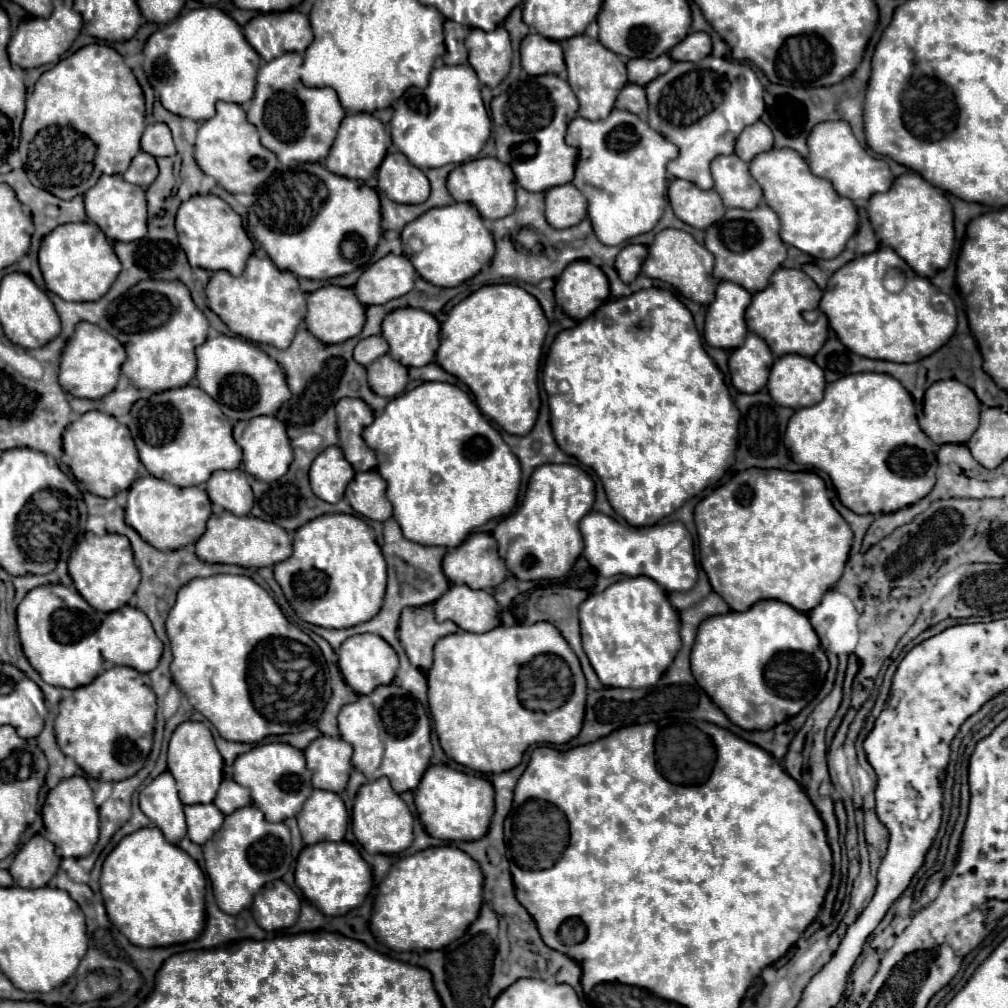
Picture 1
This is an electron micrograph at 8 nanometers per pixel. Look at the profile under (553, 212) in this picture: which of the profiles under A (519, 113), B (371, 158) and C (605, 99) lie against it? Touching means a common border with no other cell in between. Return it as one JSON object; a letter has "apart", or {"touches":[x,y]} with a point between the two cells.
{"A":{"touches":[557,185]},"B":"apart","C":"apart"}

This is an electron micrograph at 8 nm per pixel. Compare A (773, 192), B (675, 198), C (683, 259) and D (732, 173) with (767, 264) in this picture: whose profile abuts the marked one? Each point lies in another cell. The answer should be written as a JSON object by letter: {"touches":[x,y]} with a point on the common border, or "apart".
{"A":{"touches":[778,221]},"B":{"touches":[717,221]},"C":{"touches":[713,261]},"D":{"touches":[745,208]}}

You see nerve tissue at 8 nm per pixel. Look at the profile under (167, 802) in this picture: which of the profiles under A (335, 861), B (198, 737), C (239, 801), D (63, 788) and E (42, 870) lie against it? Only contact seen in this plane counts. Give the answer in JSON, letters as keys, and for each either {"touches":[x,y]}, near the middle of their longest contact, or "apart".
{"A":"apart","B":{"touches":[176,787]},"C":"apart","D":"apart","E":"apart"}

